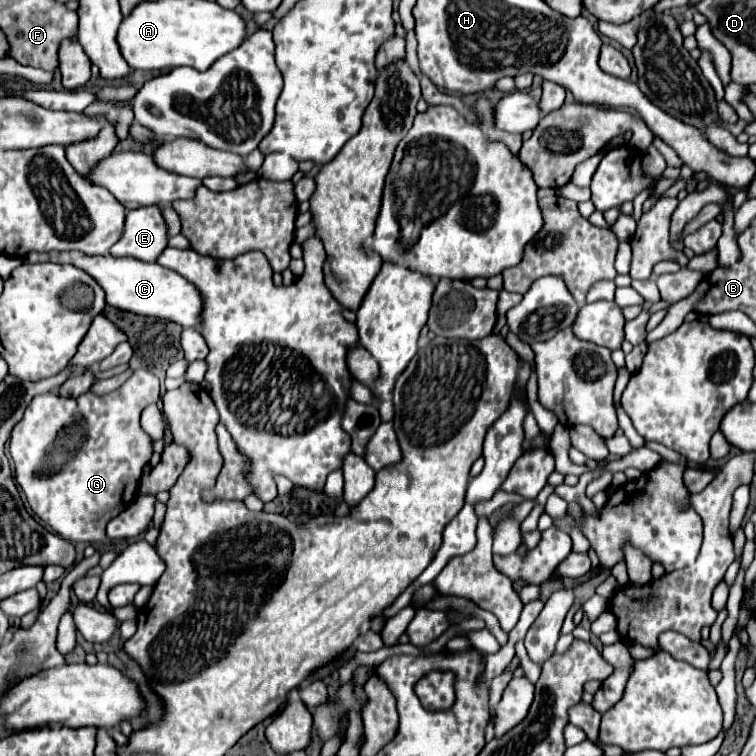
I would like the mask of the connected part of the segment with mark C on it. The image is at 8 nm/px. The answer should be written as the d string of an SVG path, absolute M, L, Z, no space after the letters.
M50 251L50 253L30 253L26 257L30 263L70 263L78 269L84 269L88 275L98 279L102 289L106 291L106 303L118 307L122 311L132 311L146 317L158 317L174 321L182 327L200 327L200 311L204 311L202 293L182 275L158 265L158 263L144 263L138 259L116 259L112 255L84 255L80 251Z

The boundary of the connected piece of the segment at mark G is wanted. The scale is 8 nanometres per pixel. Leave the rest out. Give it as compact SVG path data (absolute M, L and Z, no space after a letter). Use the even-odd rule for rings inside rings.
M138 369L120 389L104 397L98 397L94 393L84 393L78 399L64 399L58 397L56 391L50 391L46 395L38 395L36 399L32 399L22 421L14 427L28 439L10 439L10 455L16 465L16 481L22 487L32 511L46 525L50 525L60 537L84 543L88 541L122 543L122 541L110 541L104 533L104 527L112 517L124 511L136 497L142 467L150 461L152 455L152 439L140 427L140 413L146 405L156 403L158 395L160 395L158 377L146 369ZM56 455L64 459L58 471L56 471Z

